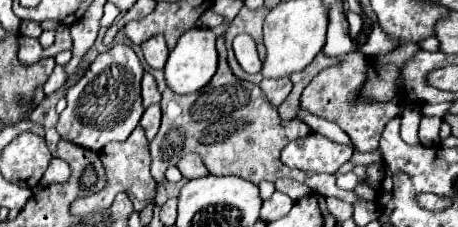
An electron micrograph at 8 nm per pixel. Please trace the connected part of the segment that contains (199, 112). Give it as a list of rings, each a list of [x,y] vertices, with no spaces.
[[[218,38],[218,70],[216,76],[210,80],[208,86],[204,86],[200,92],[178,96],[172,90],[162,92],[162,126],[156,134],[156,138],[150,142],[150,154],[152,154],[152,176],[156,182],[164,178],[164,172],[168,166],[174,166],[184,154],[196,152],[202,156],[204,164],[212,174],[236,174],[252,184],[260,182],[276,182],[278,178],[292,176],[294,180],[310,186],[314,192],[320,192],[324,196],[340,198],[348,204],[356,204],[360,198],[354,192],[340,190],[334,182],[334,174],[308,174],[302,170],[292,170],[280,162],[282,148],[304,136],[310,134],[310,126],[298,120],[282,120],[278,116],[278,110],[268,104],[268,98],[262,94],[262,90],[252,84],[238,80],[226,60],[226,46],[224,38]]]

